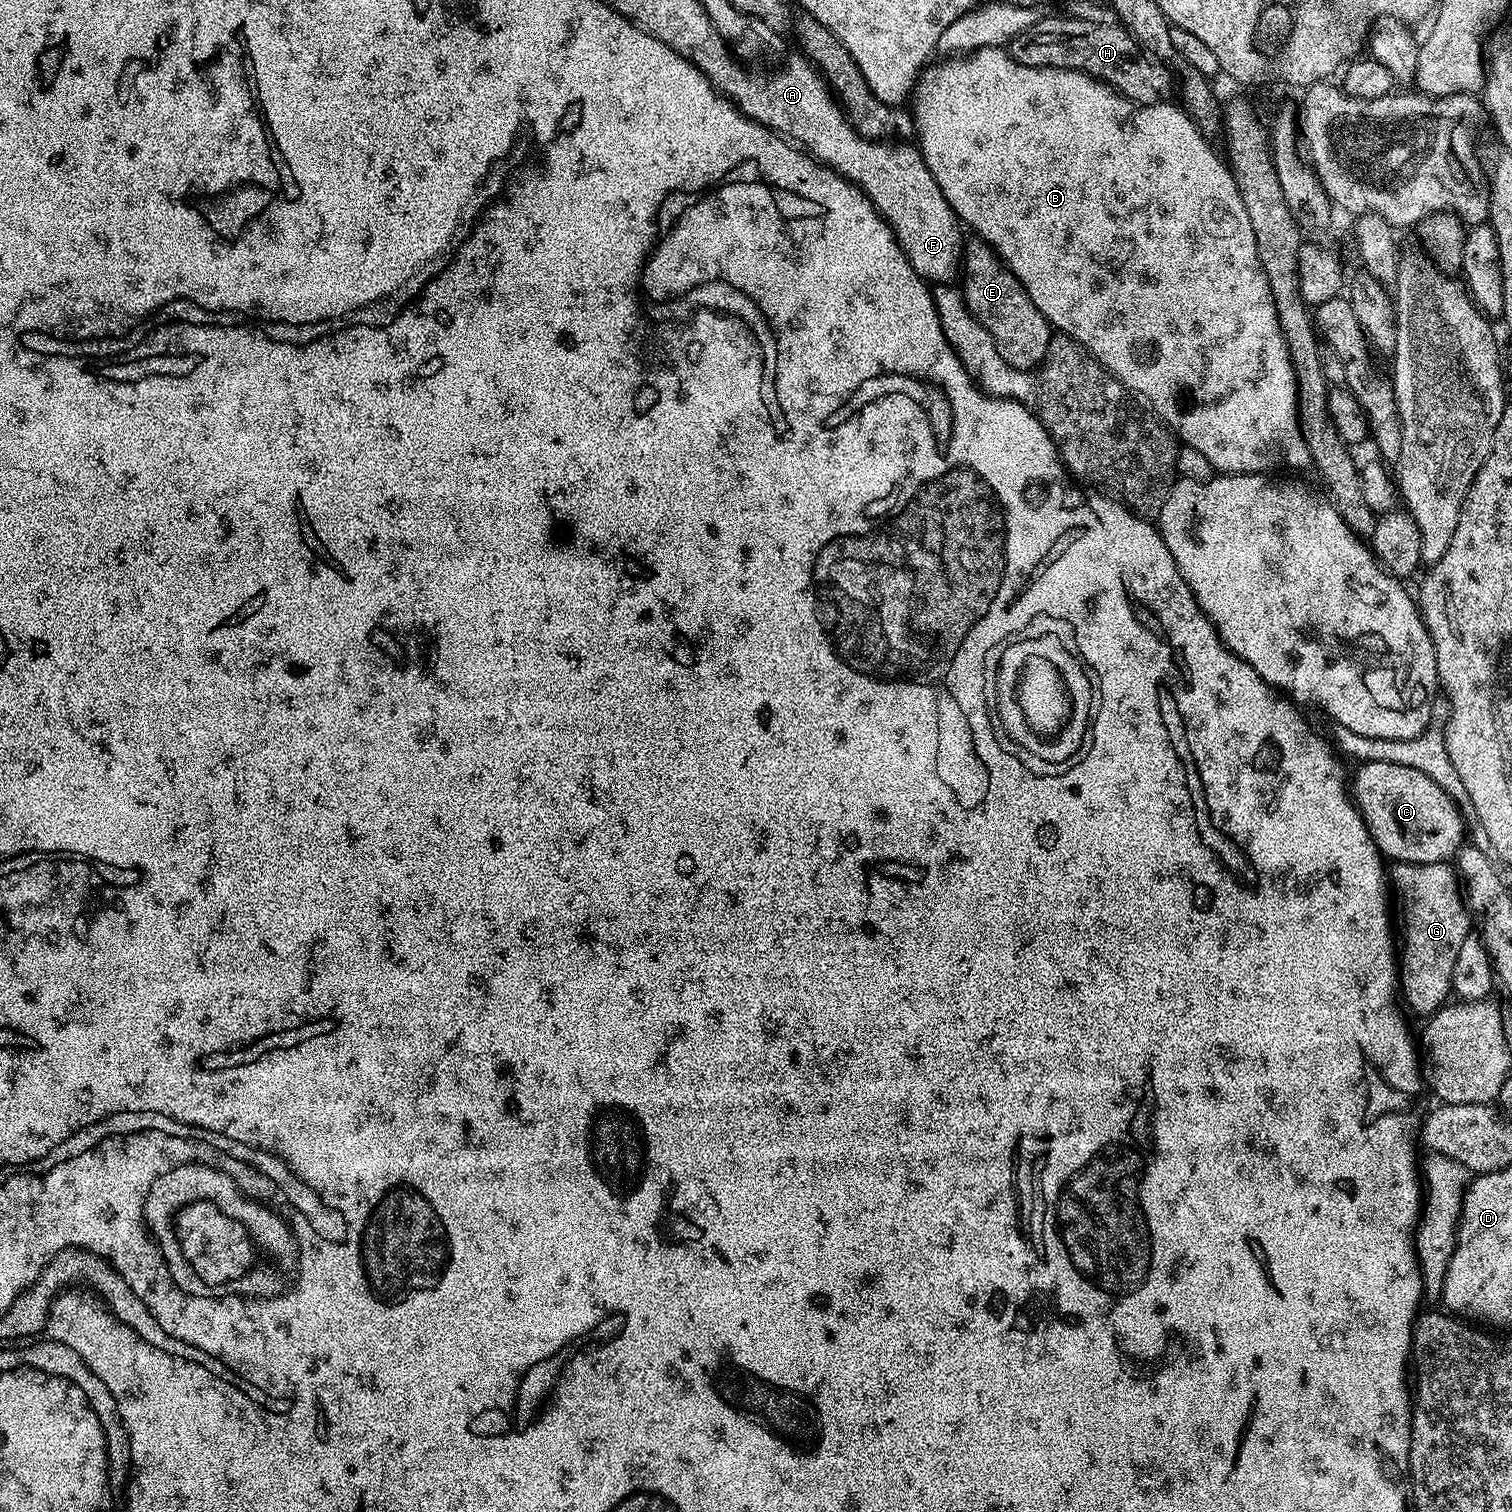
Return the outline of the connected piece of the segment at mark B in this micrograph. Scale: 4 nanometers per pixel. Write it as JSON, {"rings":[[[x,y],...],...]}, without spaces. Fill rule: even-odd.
{"rings":[[[1003,47],[999,48],[980,48],[977,52],[969,52],[959,58],[944,58],[939,61],[941,64],[935,62],[929,63],[924,71],[920,73],[915,87],[912,89],[910,97],[910,105],[912,104],[912,120],[916,123],[916,136],[920,139],[918,143],[918,151],[924,157],[926,166],[929,167],[930,174],[933,175],[934,182],[941,187],[942,194],[945,195],[946,202],[950,204],[956,212],[956,216],[960,222],[963,222],[967,227],[972,227],[977,237],[985,240],[986,243],[996,251],[997,256],[1004,261],[1004,265],[1015,274],[1018,282],[1026,290],[1026,294],[1030,298],[1030,302],[1040,304],[1040,308],[1044,308],[1044,312],[1048,312],[1048,316],[1052,316],[1052,320],[1056,320],[1056,324],[1060,324],[1060,328],[1068,328],[1068,332],[1072,332],[1072,336],[1080,336],[1080,340],[1084,340],[1084,344],[1088,344],[1094,352],[1108,367],[1112,368],[1113,372],[1119,372],[1120,376],[1132,385],[1136,391],[1141,391],[1143,397],[1148,401],[1153,410],[1158,409],[1158,380],[1162,380],[1162,390],[1166,384],[1166,372],[1180,372],[1182,368],[1174,368],[1174,366],[1204,366],[1204,368],[1184,368],[1182,374],[1190,374],[1190,384],[1194,382],[1204,382],[1208,378],[1210,384],[1218,386],[1218,406],[1222,406],[1220,410],[1228,412],[1226,422],[1220,424],[1218,428],[1212,428],[1212,432],[1183,432],[1180,435],[1181,441],[1185,445],[1188,444],[1193,448],[1191,451],[1197,457],[1201,456],[1210,467],[1216,468],[1217,473],[1231,474],[1233,476],[1241,476],[1242,474],[1250,474],[1255,472],[1257,474],[1275,473],[1285,466],[1285,464],[1304,464],[1307,460],[1305,455],[1304,444],[1301,444],[1300,437],[1296,436],[1297,430],[1300,428],[1300,418],[1296,411],[1296,371],[1292,365],[1292,359],[1288,353],[1288,343],[1280,329],[1280,322],[1278,314],[1276,313],[1276,300],[1272,297],[1272,290],[1270,282],[1266,278],[1266,274],[1260,265],[1258,258],[1258,246],[1254,238],[1254,226],[1250,226],[1250,214],[1246,214],[1246,206],[1240,197],[1240,187],[1236,185],[1236,177],[1232,175],[1231,169],[1227,163],[1216,154],[1215,150],[1211,148],[1210,140],[1200,132],[1200,128],[1188,116],[1187,111],[1183,107],[1177,106],[1175,108],[1172,102],[1165,102],[1163,104],[1141,104],[1134,106],[1131,100],[1121,96],[1120,93],[1115,92],[1110,85],[1105,84],[1103,80],[1096,80],[1093,76],[1088,76],[1085,72],[1075,72],[1073,68],[1035,68],[1030,65],[1019,64],[1013,58],[1008,50]],[[1138,342],[1146,342],[1151,344],[1154,348],[1154,356],[1152,360],[1138,362],[1138,352],[1136,350]]]}

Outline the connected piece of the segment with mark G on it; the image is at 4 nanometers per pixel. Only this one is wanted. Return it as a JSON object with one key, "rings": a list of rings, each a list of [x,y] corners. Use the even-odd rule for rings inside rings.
{"rings":[[[1396,862],[1390,868],[1394,904],[1400,907],[1398,936],[1402,943],[1398,948],[1398,988],[1403,1003],[1408,1003],[1421,1018],[1435,1012],[1453,995],[1451,976],[1454,964],[1461,953],[1462,942],[1474,928],[1473,921],[1472,924],[1468,921],[1470,912],[1462,899],[1457,873],[1448,867],[1447,863]]]}

